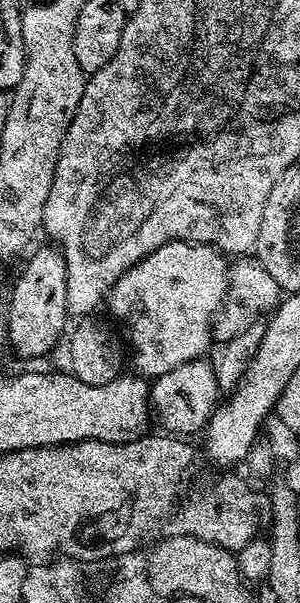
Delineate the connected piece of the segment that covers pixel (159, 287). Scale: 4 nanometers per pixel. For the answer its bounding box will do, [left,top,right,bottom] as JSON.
[105,242,228,380]

